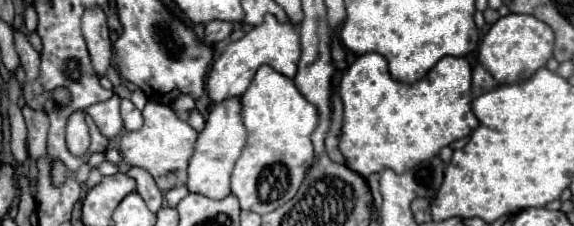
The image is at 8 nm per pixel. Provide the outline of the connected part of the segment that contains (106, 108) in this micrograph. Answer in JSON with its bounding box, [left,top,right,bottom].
[86,93,122,137]

